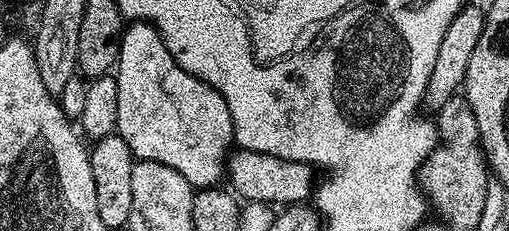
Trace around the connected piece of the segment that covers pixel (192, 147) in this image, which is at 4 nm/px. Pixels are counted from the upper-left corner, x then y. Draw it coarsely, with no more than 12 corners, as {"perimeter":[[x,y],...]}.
{"perimeter":[[152,24],[123,29],[115,132],[136,160],[214,188],[225,98]]}

